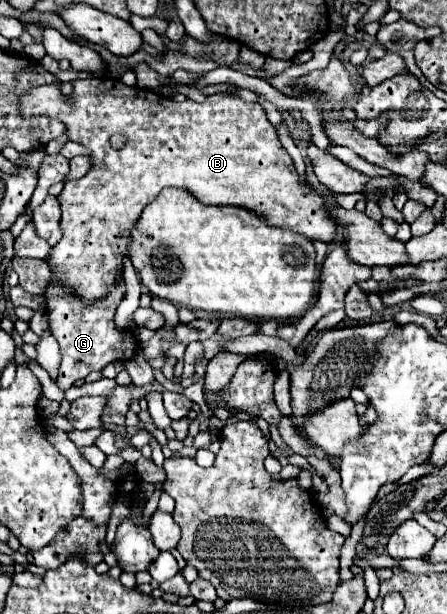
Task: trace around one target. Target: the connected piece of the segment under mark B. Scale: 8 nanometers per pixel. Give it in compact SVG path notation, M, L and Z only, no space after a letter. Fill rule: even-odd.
M111 77L73 81L71 97L75 103L65 103L61 85L35 87L21 99L21 113L25 117L47 115L63 121L67 125L69 139L85 145L93 153L89 173L77 181L67 181L63 191L59 193L59 205L63 211L63 239L51 249L47 257L49 267L55 267L55 271L51 269L53 277L79 291L77 295L81 297L81 301L99 301L113 287L117 275L123 271L121 259L123 255L127 255L129 247L129 237L125 235L131 231L131 227L135 227L143 207L151 203L165 187L187 189L205 205L243 207L259 215L263 221L297 231L311 241L331 243L335 239L337 225L331 213L327 213L327 195L315 191L307 181L305 185L299 181L293 159L281 147L275 127L269 123L259 103L245 103L237 95L229 93L211 95L203 103L191 99L177 103L157 91L127 87L119 79ZM117 133L127 135L127 143L119 151L111 149L109 143L109 139Z

